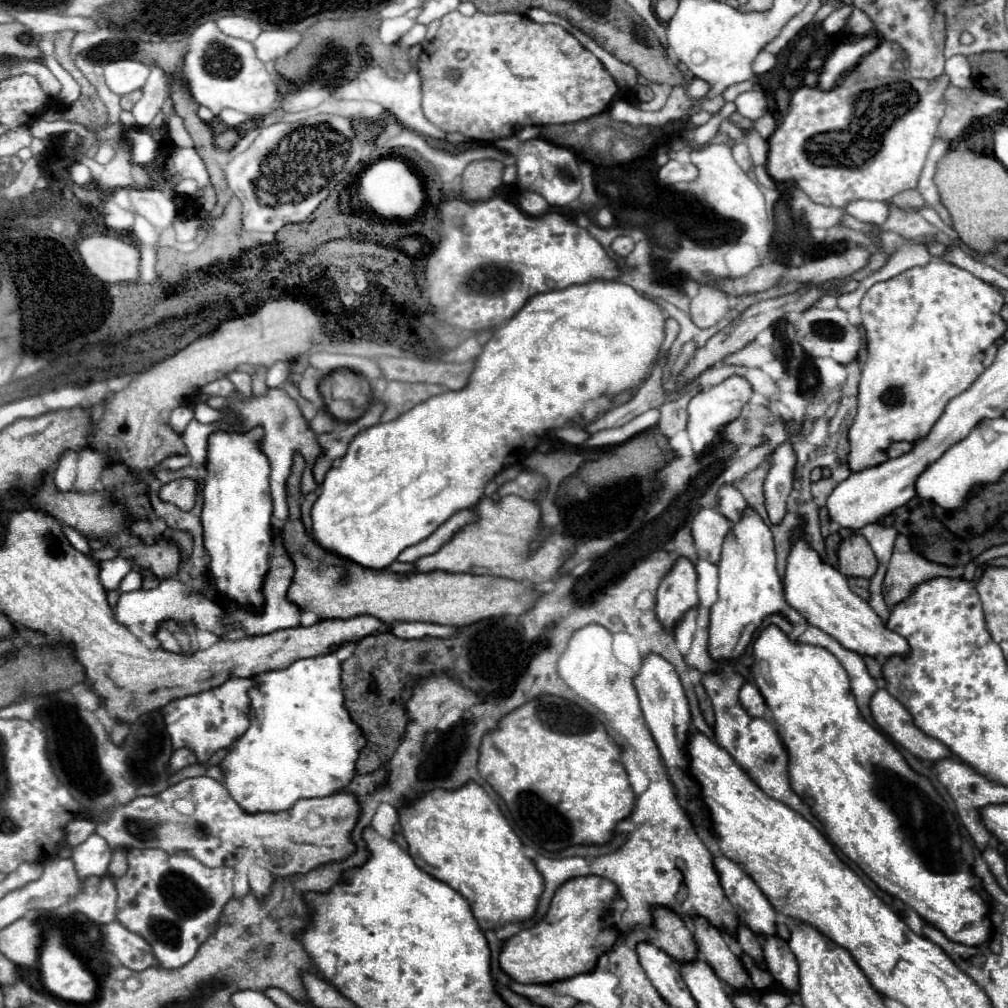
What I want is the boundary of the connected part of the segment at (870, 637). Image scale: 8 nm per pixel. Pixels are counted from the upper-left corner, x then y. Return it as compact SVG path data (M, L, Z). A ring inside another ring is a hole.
M797 539L793 543L793 549L787 559L787 573L783 583L785 583L785 601L791 607L795 607L809 621L809 625L819 627L821 631L837 639L841 647L855 651L863 657L867 655L875 659L877 657L889 659L893 655L907 657L911 653L907 639L887 629L887 625L873 611L873 607L849 589L847 577L843 577L831 565L819 561L817 551L813 551L803 539Z

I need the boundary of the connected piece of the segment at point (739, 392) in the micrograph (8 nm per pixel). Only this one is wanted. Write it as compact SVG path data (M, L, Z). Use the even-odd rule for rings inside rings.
M731 377L707 391L701 391L699 395L695 395L689 403L689 425L687 425L687 431L689 431L689 439L691 439L691 445L693 445L693 451L697 455L705 453L707 447L711 445L713 441L713 431L715 427L713 425L727 425L729 421L737 419L739 415L739 409L751 399L751 387L745 379L741 377Z

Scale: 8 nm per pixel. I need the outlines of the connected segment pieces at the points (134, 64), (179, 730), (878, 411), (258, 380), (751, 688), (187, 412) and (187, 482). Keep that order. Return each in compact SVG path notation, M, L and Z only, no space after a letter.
M133 59L111 61L105 65L105 83L117 95L127 95L145 85L151 77L151 69L157 65L143 65Z
M229 677L219 687L213 687L199 695L187 695L181 699L173 699L165 707L161 707L159 713L165 719L165 731L171 737L173 751L187 747L195 753L197 761L205 763L211 759L215 751L231 747L233 741L249 729L249 709L251 709L249 691L255 687L259 685L253 677L245 677L245 679Z
M931 261L923 267L907 269L889 281L875 283L865 297L861 297L857 307L845 311L847 319L857 325L863 335L863 347L857 355L862 364L859 409L851 429L847 431L847 463L853 473L885 463L889 459L887 449L891 443L915 443L929 435L931 427L943 415L949 399L965 391L977 375L981 375L985 349L1007 331L1007 323L999 315L1003 303L1003 295L993 285L947 261Z
M261 369L261 371L257 371L257 375L253 375L253 393L255 395L265 395L267 393L265 373L267 373L267 369Z
M745 683L745 685L741 687L739 699L741 699L741 705L745 707L745 711L747 711L749 715L753 715L753 717L765 717L767 705L765 705L763 695L761 695L759 689L755 687L755 683Z
M193 405L177 407L177 409L173 411L173 415L171 415L171 427L173 427L177 433L183 433L191 419L193 419Z
M175 479L167 485L163 485L163 489L159 491L159 497L163 501L177 505L183 511L191 511L195 507L197 491L199 491L197 479Z

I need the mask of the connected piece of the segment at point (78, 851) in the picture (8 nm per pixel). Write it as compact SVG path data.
M93 833L85 843L73 847L71 859L75 861L81 879L87 879L91 875L105 875L111 861L111 849L101 835Z

